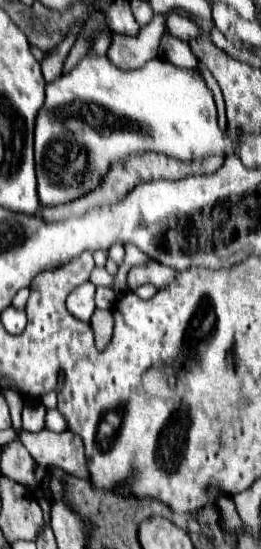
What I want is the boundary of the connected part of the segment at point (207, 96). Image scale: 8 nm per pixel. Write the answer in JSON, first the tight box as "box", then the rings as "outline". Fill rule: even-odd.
{"box":[34,54,238,206],"outline":[[[86,54],[68,74],[62,74],[60,78],[56,78],[54,82],[46,84],[46,102],[42,106],[42,110],[38,112],[38,118],[36,118],[36,144],[34,144],[34,154],[36,154],[36,176],[38,176],[38,198],[44,206],[58,206],[58,204],[66,204],[66,202],[72,202],[88,192],[92,192],[94,188],[98,188],[104,180],[104,176],[110,172],[112,164],[114,162],[120,162],[132,154],[146,154],[146,152],[158,152],[158,154],[166,154],[166,156],[172,156],[176,160],[182,160],[182,162],[194,162],[194,160],[202,160],[206,156],[234,156],[238,154],[238,130],[228,126],[222,128],[220,122],[218,122],[218,114],[216,114],[216,104],[214,104],[214,98],[212,98],[212,90],[206,86],[202,74],[198,70],[188,70],[188,68],[180,68],[180,66],[174,66],[170,64],[168,60],[162,60],[162,58],[154,58],[150,60],[148,64],[144,64],[142,68],[138,70],[120,70],[116,68],[114,64],[110,64],[110,60],[106,56],[96,56],[96,54]],[[92,110],[100,110],[96,112],[96,128],[92,128],[84,116]]]}

